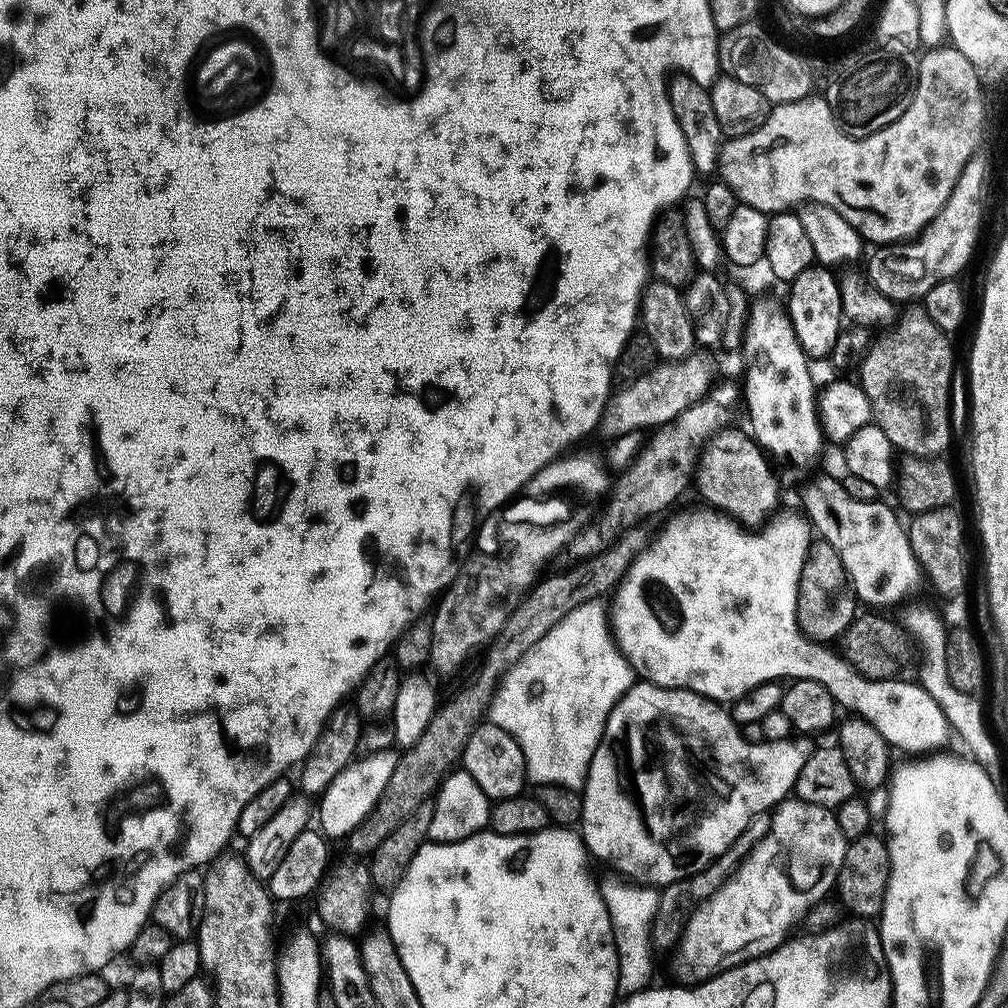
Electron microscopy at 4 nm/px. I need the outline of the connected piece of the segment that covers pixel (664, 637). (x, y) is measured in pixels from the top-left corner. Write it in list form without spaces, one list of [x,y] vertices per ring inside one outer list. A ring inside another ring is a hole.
[[[699,506],[693,512],[680,512],[677,516],[669,515],[668,521],[664,524],[664,529],[657,534],[652,540],[649,548],[641,547],[632,559],[627,572],[621,577],[620,583],[614,589],[616,597],[612,600],[612,608],[610,604],[610,631],[615,639],[617,648],[628,660],[632,666],[632,671],[637,677],[643,678],[647,683],[657,684],[663,688],[689,688],[692,692],[702,694],[706,698],[717,702],[731,702],[738,699],[742,694],[746,694],[754,686],[765,684],[768,680],[777,682],[783,681],[783,676],[788,676],[792,680],[813,680],[814,682],[822,682],[822,686],[826,686],[830,690],[830,694],[835,698],[837,705],[841,709],[853,708],[855,715],[861,720],[868,721],[874,726],[874,730],[878,730],[878,734],[882,734],[884,741],[893,749],[901,748],[904,752],[912,752],[908,754],[922,754],[927,750],[938,750],[950,737],[950,729],[948,727],[948,719],[946,714],[942,714],[942,706],[938,706],[938,702],[934,702],[934,698],[930,698],[930,694],[926,694],[926,690],[920,687],[919,683],[912,682],[907,684],[904,680],[890,680],[891,678],[873,679],[869,678],[865,673],[855,670],[847,661],[839,654],[831,652],[831,647],[825,646],[820,642],[813,642],[801,632],[796,624],[796,591],[800,583],[800,571],[802,570],[802,562],[808,553],[808,544],[780,544],[780,540],[776,536],[772,536],[767,540],[760,533],[760,530],[749,530],[741,521],[711,507]]]

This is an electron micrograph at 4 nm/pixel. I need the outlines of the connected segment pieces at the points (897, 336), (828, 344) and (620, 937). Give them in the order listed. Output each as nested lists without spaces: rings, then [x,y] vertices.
[[[916,306],[916,308],[906,309],[905,312],[901,314],[900,321],[898,320],[899,316],[895,323],[887,329],[889,332],[886,333],[885,336],[877,335],[875,339],[873,339],[871,348],[865,351],[864,358],[858,365],[858,373],[860,372],[858,383],[860,389],[864,391],[866,398],[870,402],[870,410],[872,411],[872,420],[874,424],[885,432],[886,438],[889,439],[893,449],[911,456],[936,458],[944,454],[944,451],[948,448],[948,443],[952,440],[952,420],[948,417],[948,403],[952,400],[952,344],[948,341],[951,339],[949,333],[943,332],[938,326],[934,326],[930,314],[926,314],[923,307]]]
[[[813,266],[802,270],[798,278],[794,278],[787,285],[788,317],[794,326],[794,334],[798,338],[800,348],[809,361],[816,362],[831,357],[834,342],[838,338],[842,327],[842,313],[840,311],[840,282],[837,273],[828,266]]]
[[[628,878],[603,881],[600,893],[604,895],[606,910],[610,914],[612,933],[616,936],[616,951],[620,954],[620,975],[616,986],[621,997],[633,996],[644,991],[652,980],[652,926],[660,910],[661,893],[655,887]]]

